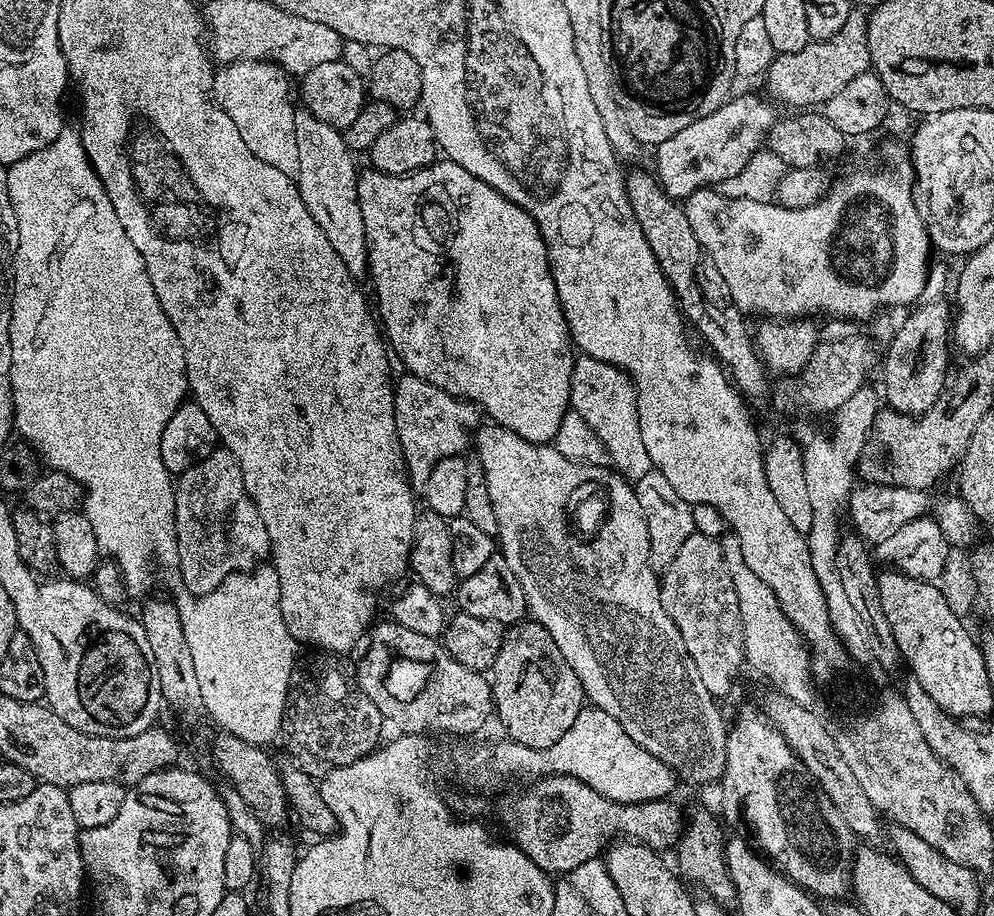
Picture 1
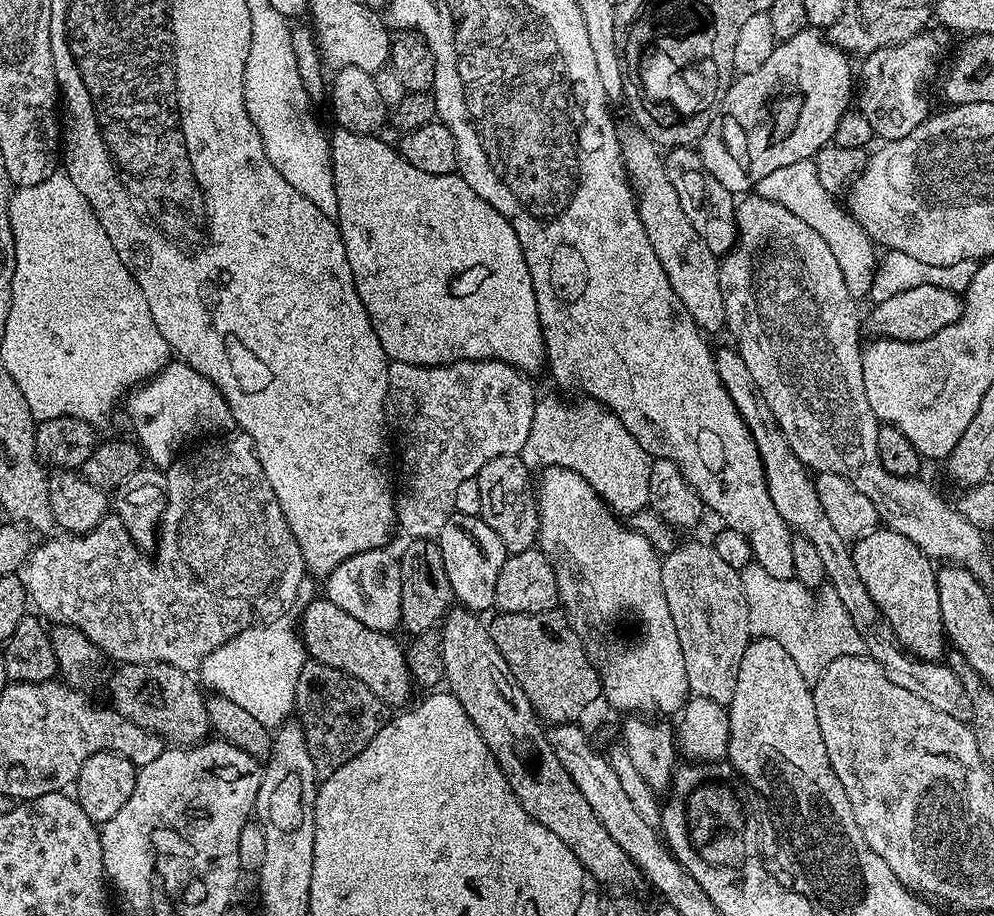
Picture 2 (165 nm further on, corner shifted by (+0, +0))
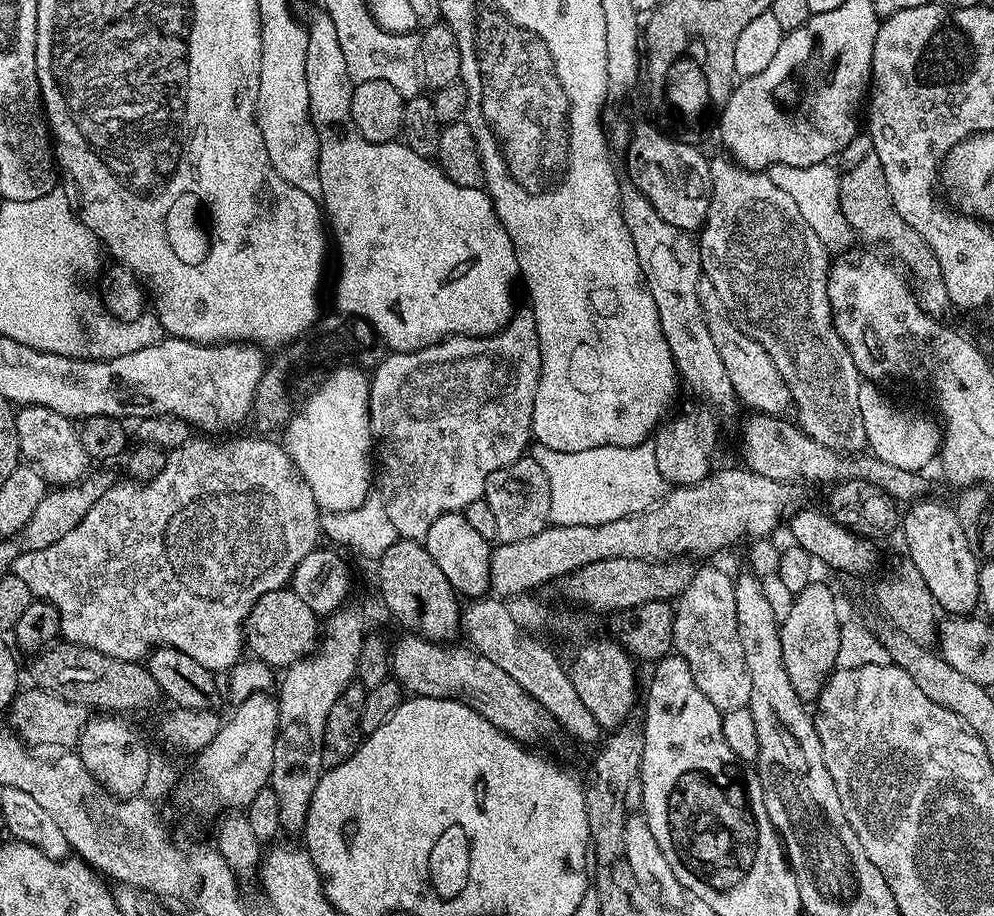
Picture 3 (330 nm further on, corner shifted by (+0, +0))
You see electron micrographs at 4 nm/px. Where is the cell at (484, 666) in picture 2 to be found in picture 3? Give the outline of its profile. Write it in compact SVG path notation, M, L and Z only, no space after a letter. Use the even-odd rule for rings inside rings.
M396 540L382 554L375 568L376 580L380 583L379 599L388 607L391 619L397 620L404 630L419 633L425 640L433 642L451 641L452 635L461 631L462 604L458 594L450 586L446 574L438 570L438 562L430 558L421 541Z

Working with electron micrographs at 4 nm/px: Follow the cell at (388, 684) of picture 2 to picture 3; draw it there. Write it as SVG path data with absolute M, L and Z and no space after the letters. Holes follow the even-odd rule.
M288 586L270 590L270 594L262 594L262 598L258 598L244 621L247 651L273 670L286 669L291 666L293 660L300 660L315 652L321 635L321 617L316 615L314 610L310 610Z

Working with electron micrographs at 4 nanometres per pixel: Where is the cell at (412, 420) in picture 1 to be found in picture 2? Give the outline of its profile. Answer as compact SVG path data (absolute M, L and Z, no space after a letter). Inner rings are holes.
M459 360L453 364L439 364L433 368L423 368L417 364L406 364L391 361L388 365L388 396L385 404L385 415L388 419L389 427L394 430L398 448L400 450L400 480L398 476L398 493L395 495L396 502L396 522L399 531L405 532L405 537L429 539L439 537L442 526L446 526L446 518L454 511L454 494L458 492L458 486L462 482L474 480L490 462L490 458L499 456L515 456L526 446L526 438L530 438L530 422L534 422L534 410L538 392L532 389L532 384L527 375L519 368L510 366L501 360Z

